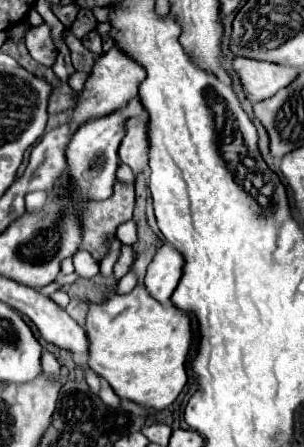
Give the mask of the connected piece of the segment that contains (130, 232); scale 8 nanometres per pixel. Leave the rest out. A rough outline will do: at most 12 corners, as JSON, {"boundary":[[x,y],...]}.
{"boundary":[[134,220],[118,226],[118,240],[134,244],[138,240]]}

